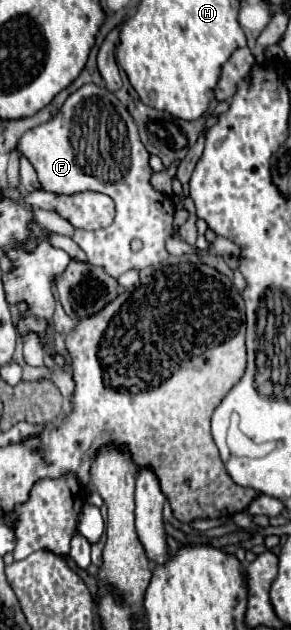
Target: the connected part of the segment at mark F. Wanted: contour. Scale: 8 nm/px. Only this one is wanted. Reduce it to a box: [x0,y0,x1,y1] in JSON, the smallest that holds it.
[16,84,176,278]

